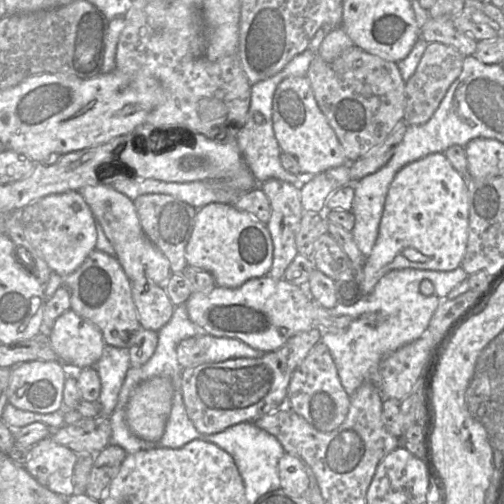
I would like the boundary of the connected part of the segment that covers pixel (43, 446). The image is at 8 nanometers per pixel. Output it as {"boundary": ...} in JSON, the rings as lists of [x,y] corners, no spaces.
{"boundary":[[[49,435],[30,447],[24,468],[42,486],[61,496],[69,497],[74,494],[73,472],[77,459],[77,453],[55,442]]]}

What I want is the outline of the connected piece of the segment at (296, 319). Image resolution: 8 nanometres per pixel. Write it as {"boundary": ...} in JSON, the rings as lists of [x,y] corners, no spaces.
{"boundary":[[[269,274],[250,279],[237,288],[224,288],[216,285],[209,292],[193,292],[185,306],[190,320],[204,334],[238,339],[264,353],[278,350],[292,336],[315,327],[313,299],[309,296],[306,286],[294,285],[284,278],[275,279]]]}

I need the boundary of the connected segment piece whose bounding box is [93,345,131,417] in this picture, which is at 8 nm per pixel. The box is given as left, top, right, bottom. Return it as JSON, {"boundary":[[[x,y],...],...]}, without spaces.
{"boundary":[[[105,345],[101,357],[93,367],[101,383],[98,416],[109,417],[117,404],[126,373],[131,367],[128,348]]]}

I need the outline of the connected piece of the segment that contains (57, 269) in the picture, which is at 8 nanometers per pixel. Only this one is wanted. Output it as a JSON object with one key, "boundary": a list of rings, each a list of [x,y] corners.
{"boundary":[[[79,191],[52,194],[38,199],[19,212],[25,236],[52,272],[65,277],[78,269],[96,249],[96,219]]]}

